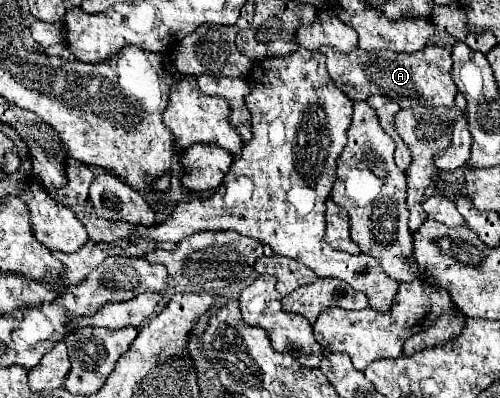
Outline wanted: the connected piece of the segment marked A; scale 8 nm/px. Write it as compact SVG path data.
M428 44L410 56L406 56L406 52L362 52L360 48L354 48L354 52L334 52L334 48L320 48L320 52L326 56L330 78L350 100L366 100L372 94L380 94L400 104L400 108L410 108L416 104L454 106L454 96L458 90L450 76L452 58L448 48Z

